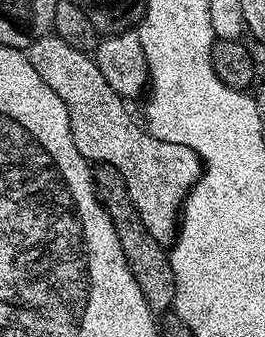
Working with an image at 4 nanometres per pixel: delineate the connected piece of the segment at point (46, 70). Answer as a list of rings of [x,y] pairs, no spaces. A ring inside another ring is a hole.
[[[50,34],[36,40],[27,50],[27,55],[39,78],[43,78],[43,82],[47,82],[47,86],[51,86],[51,90],[55,90],[59,98],[63,98],[63,106],[67,106],[67,118],[71,122],[71,138],[75,138],[79,154],[83,154],[85,160],[110,164],[119,170],[143,226],[147,226],[151,238],[168,245],[179,231],[179,217],[185,197],[200,180],[203,171],[203,162],[195,154],[195,150],[179,146],[175,142],[163,142],[146,132],[138,121],[136,124],[125,105],[128,103],[118,92],[111,90],[111,86],[107,86],[107,78],[99,74],[99,66],[90,53],[75,50],[75,46],[67,46],[63,38]]]

